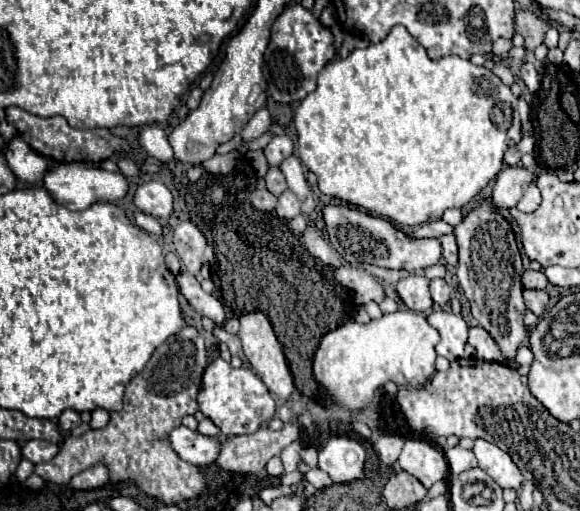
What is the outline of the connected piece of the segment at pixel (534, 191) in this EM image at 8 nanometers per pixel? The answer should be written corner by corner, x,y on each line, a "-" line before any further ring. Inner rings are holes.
531,182
531,184
529,184
529,188
527,188
527,192
523,194
523,198
519,200
517,208
519,208
521,212
535,212
535,210
539,208
539,204
541,204
541,194
539,194
539,188

